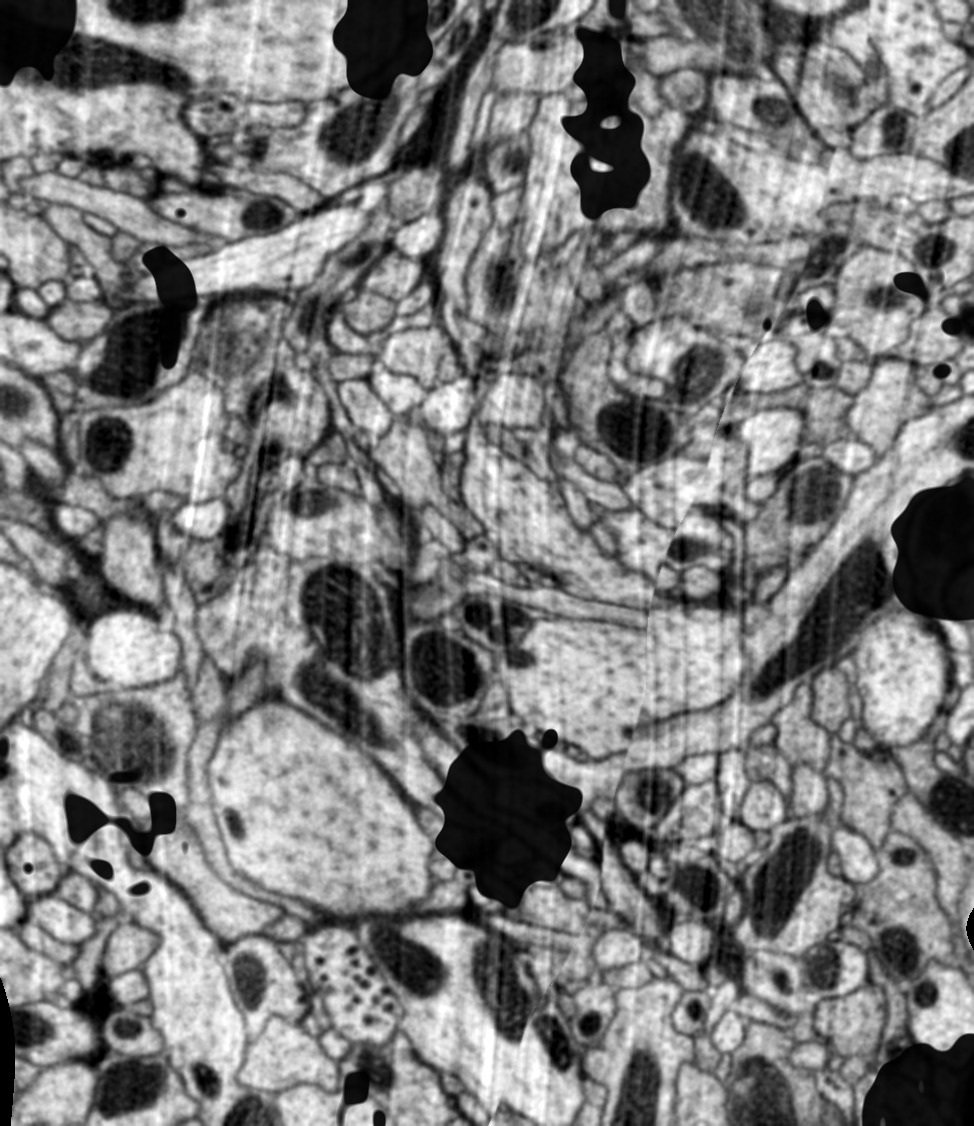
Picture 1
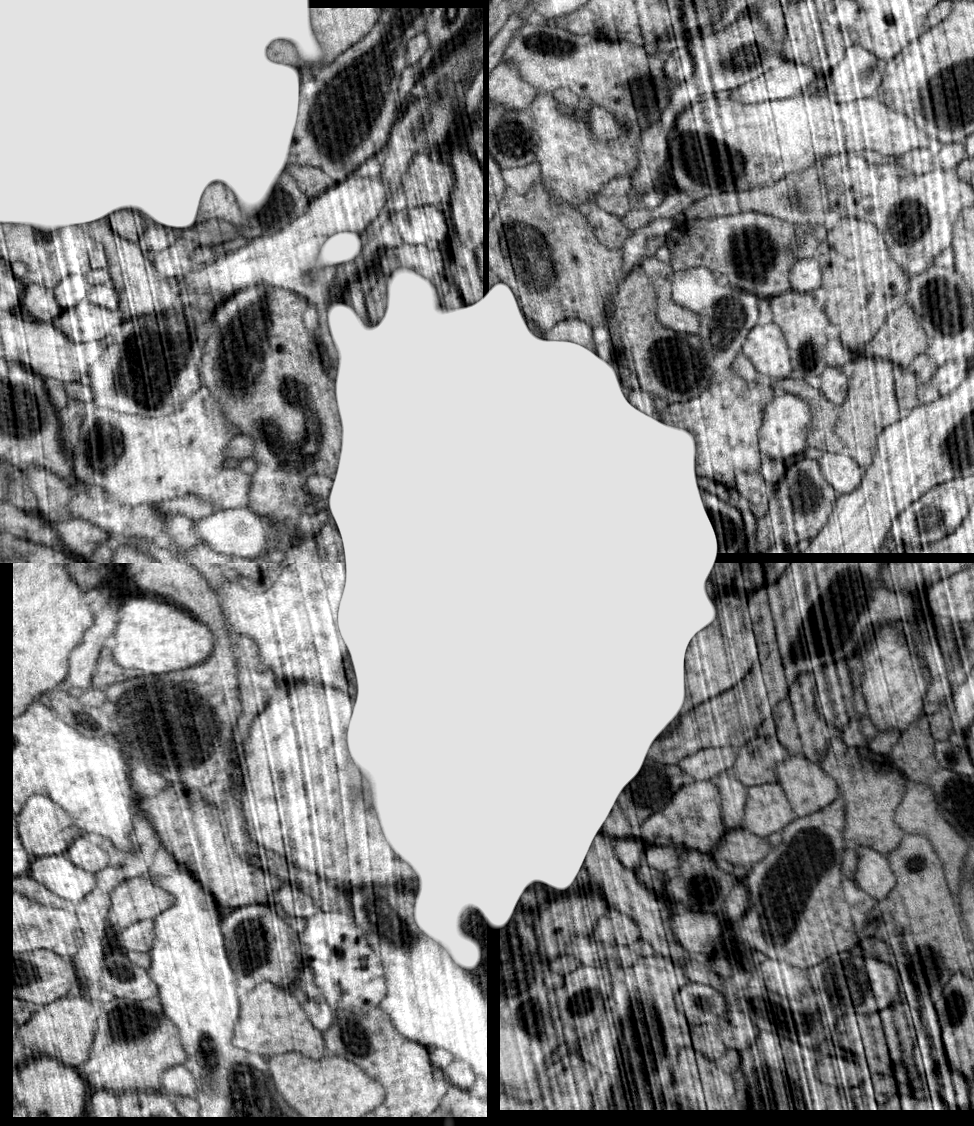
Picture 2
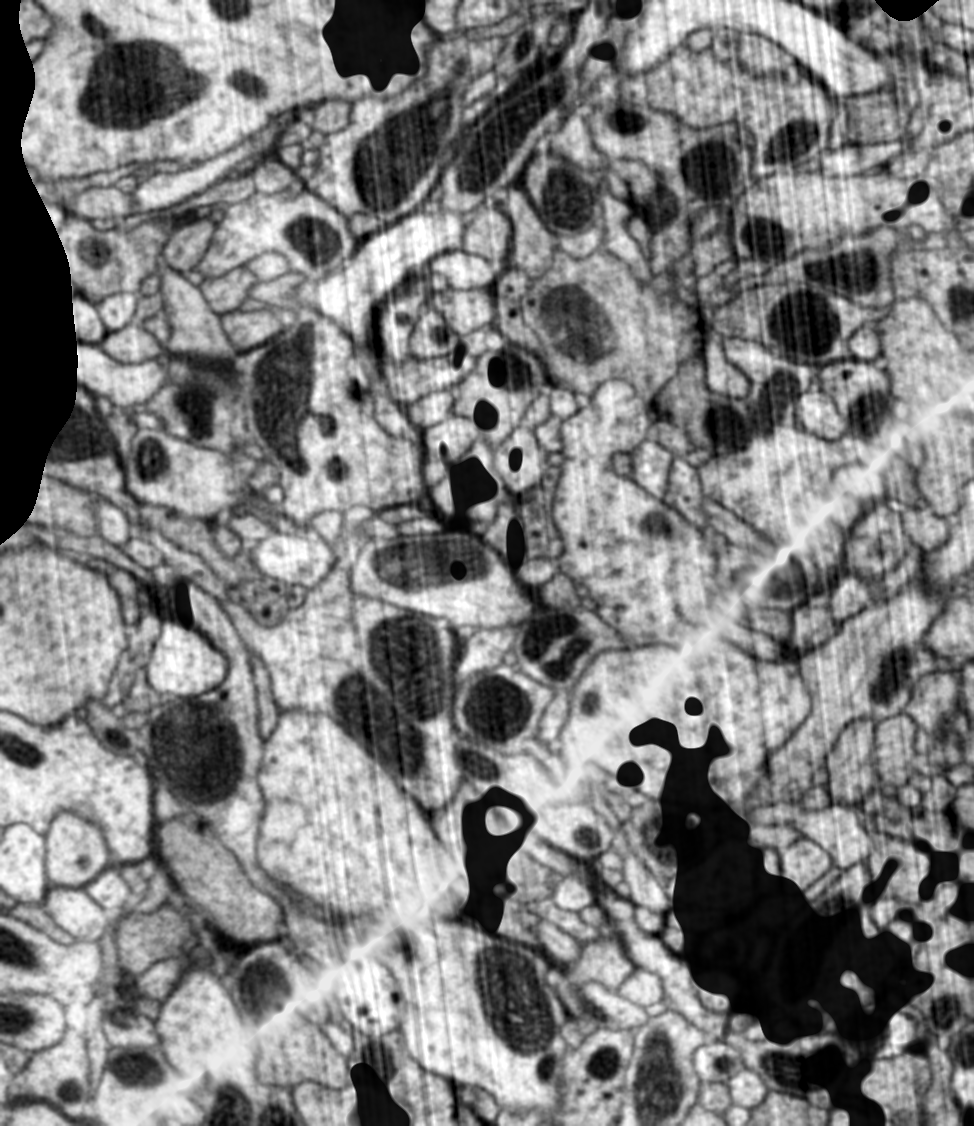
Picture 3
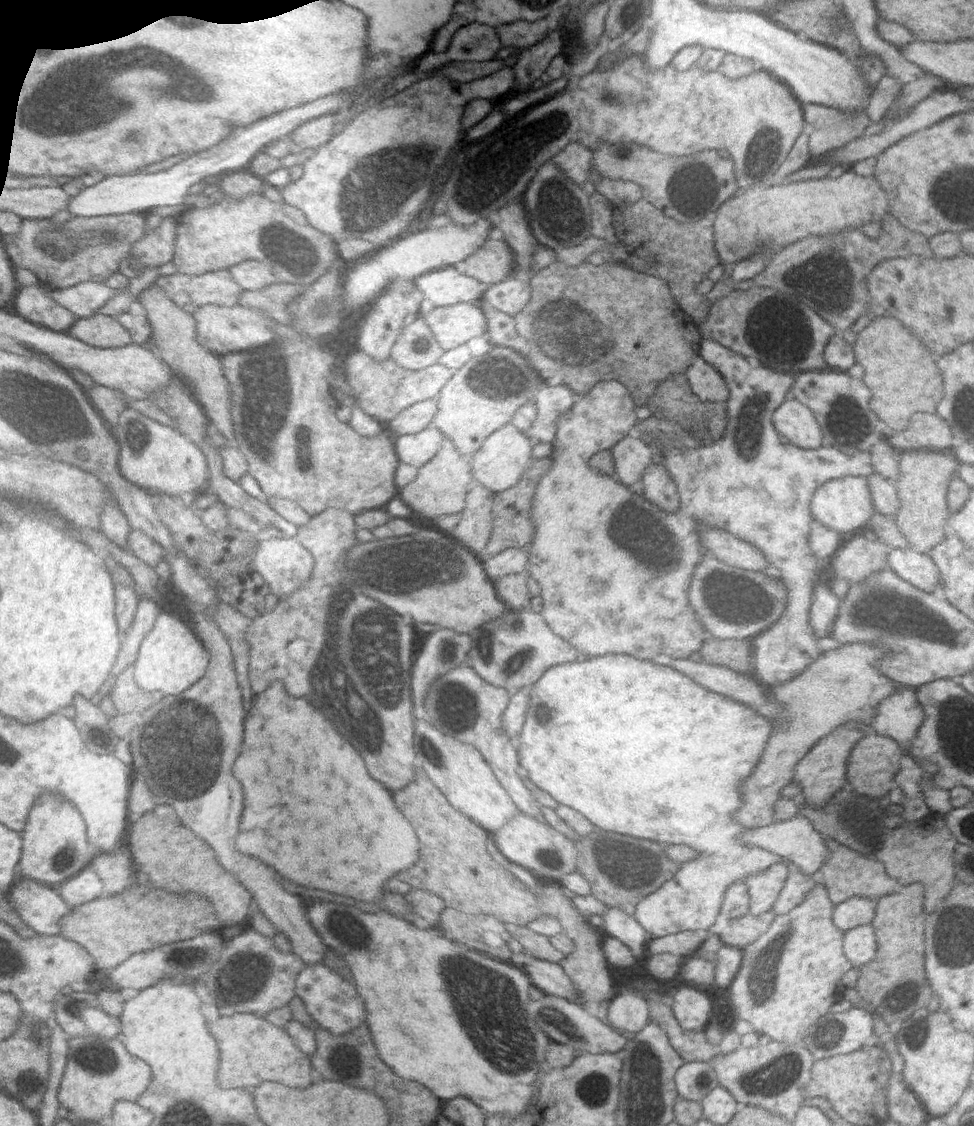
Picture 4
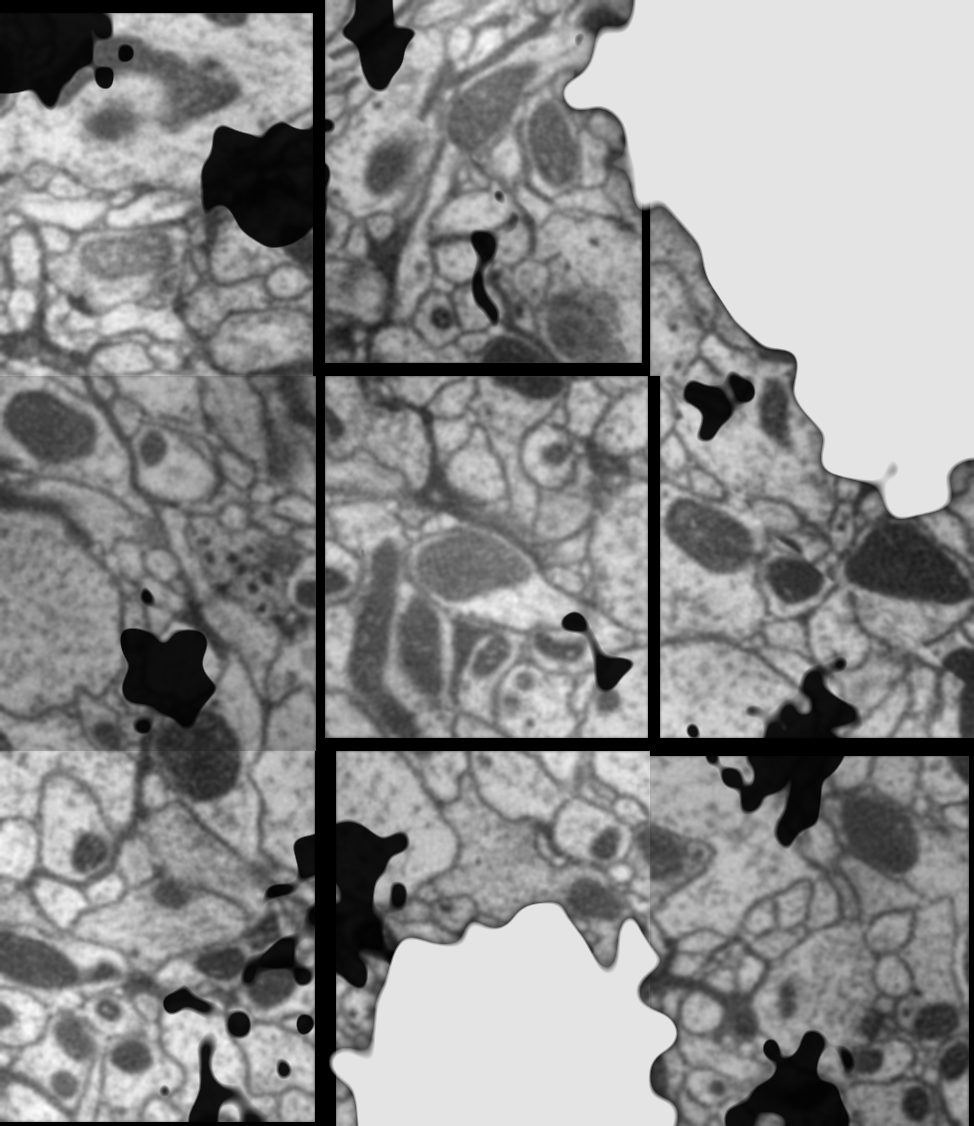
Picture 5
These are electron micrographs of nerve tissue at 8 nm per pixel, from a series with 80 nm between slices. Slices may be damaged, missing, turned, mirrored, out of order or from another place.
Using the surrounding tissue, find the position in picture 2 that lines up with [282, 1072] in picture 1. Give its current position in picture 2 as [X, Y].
[272, 1041]

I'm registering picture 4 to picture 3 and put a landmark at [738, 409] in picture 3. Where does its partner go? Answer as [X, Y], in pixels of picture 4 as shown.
[716, 411]

